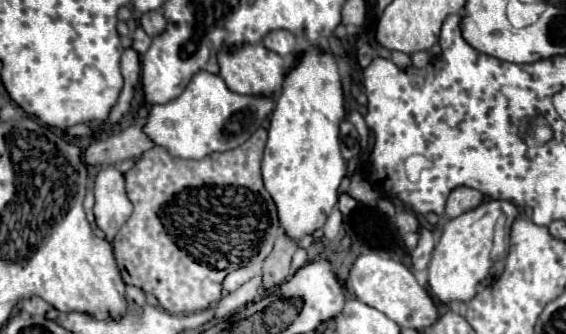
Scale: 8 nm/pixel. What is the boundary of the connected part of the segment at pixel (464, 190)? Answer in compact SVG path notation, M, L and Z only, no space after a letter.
M457 187L455 191L451 191L443 215L445 215L445 219L455 219L455 217L475 209L481 201L483 201L483 193L469 189L469 187Z

